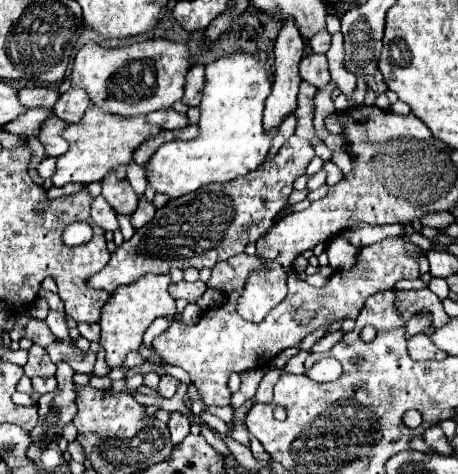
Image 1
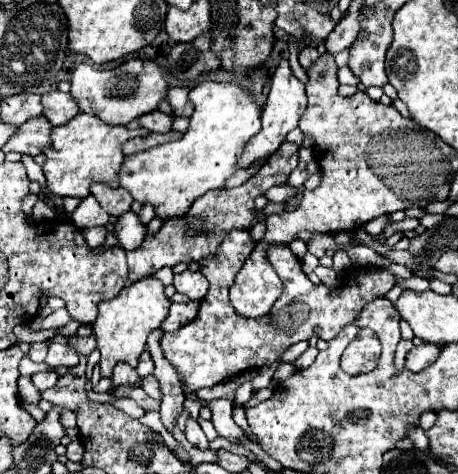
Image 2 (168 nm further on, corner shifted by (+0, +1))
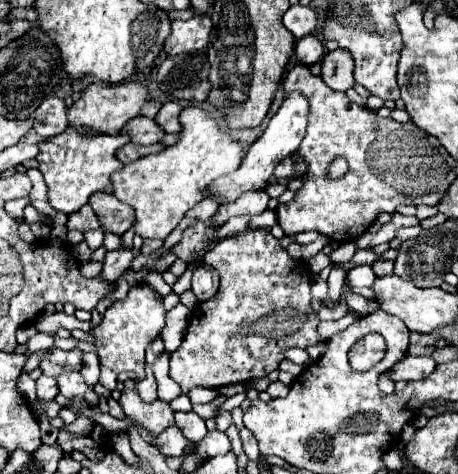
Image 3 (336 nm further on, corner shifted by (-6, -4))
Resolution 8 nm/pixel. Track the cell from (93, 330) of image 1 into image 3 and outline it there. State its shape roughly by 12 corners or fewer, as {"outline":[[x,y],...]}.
{"outline":[[96,352],[84,354],[80,374],[88,386],[96,386],[100,362]]}

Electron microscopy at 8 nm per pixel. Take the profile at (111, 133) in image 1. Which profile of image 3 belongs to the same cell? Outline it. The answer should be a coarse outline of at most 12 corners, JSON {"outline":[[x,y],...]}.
{"outline":[[74,128],[36,156],[54,210],[78,212],[112,192],[128,136]]}

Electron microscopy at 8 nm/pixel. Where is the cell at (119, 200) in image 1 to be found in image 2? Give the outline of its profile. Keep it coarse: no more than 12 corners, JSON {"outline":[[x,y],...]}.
{"outline":[[94,183],[90,193],[112,217],[126,213],[134,201],[122,187]]}

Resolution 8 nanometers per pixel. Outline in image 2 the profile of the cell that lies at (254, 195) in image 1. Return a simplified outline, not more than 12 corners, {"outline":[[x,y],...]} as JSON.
{"outline":[[284,141],[244,185],[208,191],[136,251],[128,281],[204,259],[248,231],[254,201],[284,185],[298,145]]}

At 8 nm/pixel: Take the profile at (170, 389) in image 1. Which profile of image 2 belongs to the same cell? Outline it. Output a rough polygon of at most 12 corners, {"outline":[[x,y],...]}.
{"outline":[[154,375],[142,379],[142,389],[152,399],[162,399],[160,383]]}

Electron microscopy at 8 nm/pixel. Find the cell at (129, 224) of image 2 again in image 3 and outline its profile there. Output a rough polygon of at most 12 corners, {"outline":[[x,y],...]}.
{"outline":[[132,250],[106,252],[102,278],[114,284],[130,268]]}

